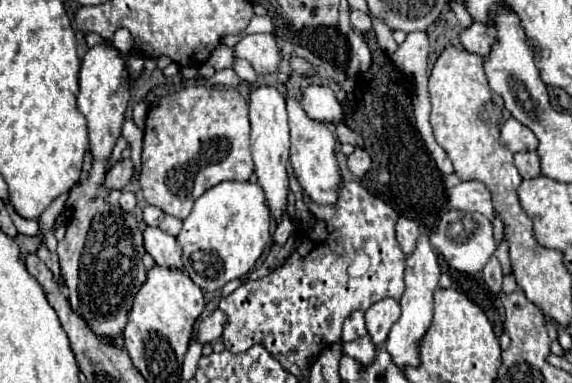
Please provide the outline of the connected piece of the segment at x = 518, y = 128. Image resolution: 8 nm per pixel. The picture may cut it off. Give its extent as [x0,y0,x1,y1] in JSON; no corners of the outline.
[500,118,538,154]

